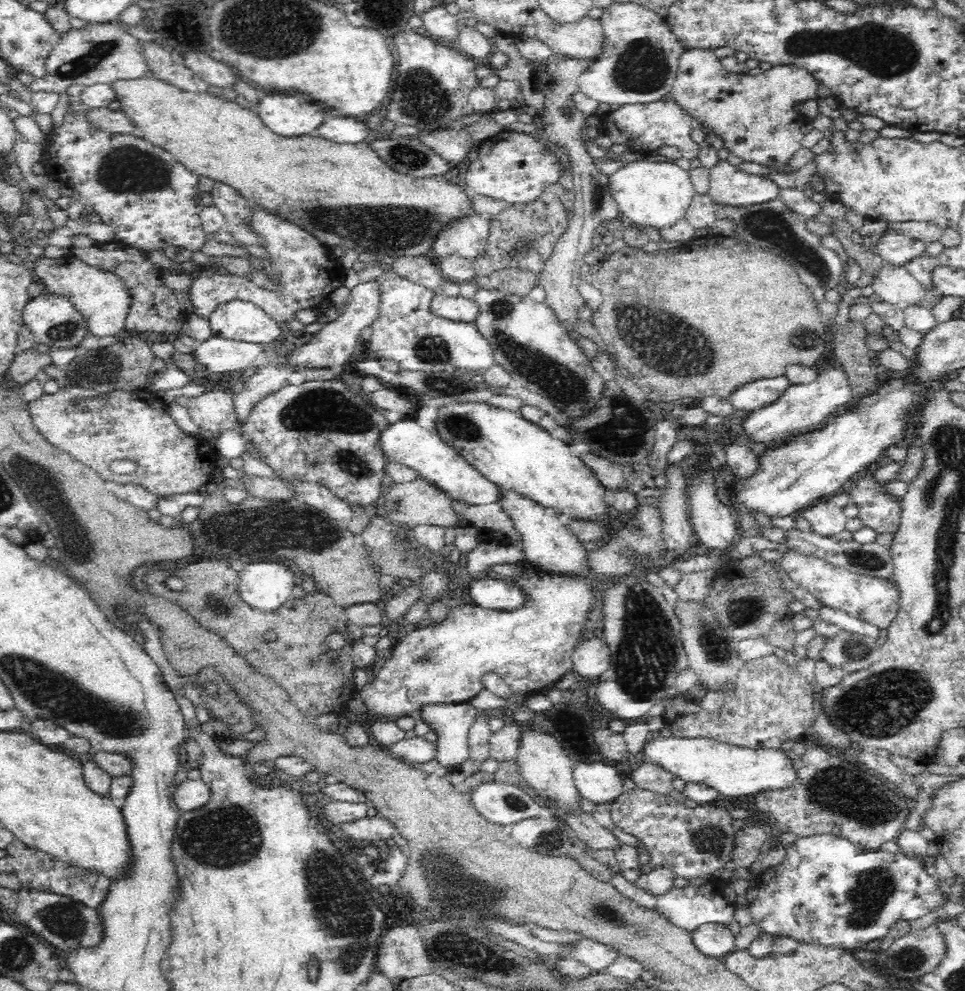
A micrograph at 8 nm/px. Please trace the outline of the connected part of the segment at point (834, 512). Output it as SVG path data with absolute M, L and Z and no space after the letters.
M832 500L816 502L804 509L802 516L812 525L812 531L830 537L846 528L847 516L843 508L837 506Z

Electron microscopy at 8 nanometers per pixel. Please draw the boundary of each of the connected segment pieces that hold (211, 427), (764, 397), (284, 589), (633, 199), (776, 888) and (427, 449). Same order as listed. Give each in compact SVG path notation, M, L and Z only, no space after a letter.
M228 390L204 392L187 401L187 412L193 422L203 430L212 434L222 433L234 428L238 421L234 396Z
M785 376L756 380L728 396L728 399L738 410L760 410L772 406L790 385L791 382Z
M258 560L258 562L248 562L244 570L240 570L240 592L242 598L254 606L254 608L278 608L286 602L288 597L292 597L294 587L294 571L282 562L268 562L268 560Z
M639 159L623 165L609 176L612 197L619 213L628 224L652 227L656 230L672 226L683 219L697 193L692 185L689 170L684 170L670 160L663 162Z
M830 834L805 836L785 846L786 856L774 868L763 871L755 881L758 896L750 904L751 920L761 932L787 936L799 944L830 945L853 952L876 938L885 938L898 920L918 920L948 904L937 876L926 872L927 862L918 856L867 849Z
M406 418L391 424L380 436L380 447L386 453L388 462L406 464L418 471L420 478L435 484L446 492L450 499L458 499L469 505L496 504L505 498L503 489L488 480L478 469L474 468L462 454L446 444L438 433L429 432L418 425L416 419Z

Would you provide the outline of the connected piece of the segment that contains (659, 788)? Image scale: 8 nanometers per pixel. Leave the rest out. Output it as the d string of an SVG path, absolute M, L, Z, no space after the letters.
M640 760L638 766L635 767L633 772L629 775L633 780L636 787L642 790L652 790L652 792L658 792L663 795L669 795L674 789L672 786L672 780L674 776L670 771L664 769L660 764L655 764L654 762L647 762L646 760Z

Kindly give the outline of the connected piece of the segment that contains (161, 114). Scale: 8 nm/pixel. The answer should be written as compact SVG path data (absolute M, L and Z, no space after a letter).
M144 76L132 80L116 80L116 82L113 82L111 85L114 91L116 91L116 100L120 102L120 110L124 111L124 113L128 113L128 115L134 119L136 126L144 131L142 137L146 137L148 141L172 153L174 158L182 163L190 172L196 175L208 176L215 181L222 181L234 187L234 190L238 191L238 194L244 197L248 203L262 206L275 214L279 214L279 216L283 218L286 216L288 220L294 220L298 226L308 230L329 248L335 248L337 246L344 246L346 249L358 248L361 253L368 253L368 248L370 248L370 252L376 252L376 256L379 258L391 256L396 259L400 255L426 257L430 256L437 239L451 225L478 214L477 208L475 208L475 201L471 198L472 194L469 189L464 190L464 186L446 180L444 175L416 177L410 174L396 172L396 169L386 164L386 161L378 156L376 150L372 149L372 145L368 144L368 142L336 144L336 142L332 142L332 140L326 138L320 138L320 136L316 138L312 135L290 136L290 138L278 136L278 133L272 132L270 128L266 127L266 124L262 122L262 117L260 117L258 113L254 113L254 111L250 109L244 109L236 101L227 101L225 98L212 96L208 92L204 92L204 94L184 92L176 88L176 86L172 86L172 84L155 79L154 77L149 78Z

